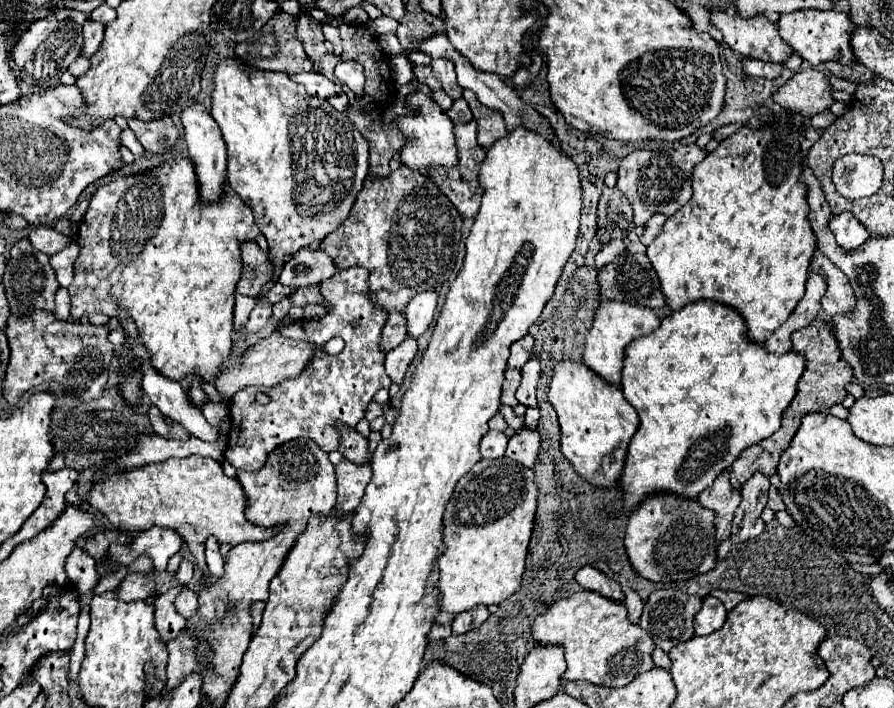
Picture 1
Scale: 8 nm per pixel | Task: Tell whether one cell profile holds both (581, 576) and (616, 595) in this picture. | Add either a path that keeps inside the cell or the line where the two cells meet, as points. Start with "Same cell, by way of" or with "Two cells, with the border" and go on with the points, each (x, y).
Same cell, by way of (613, 584)

